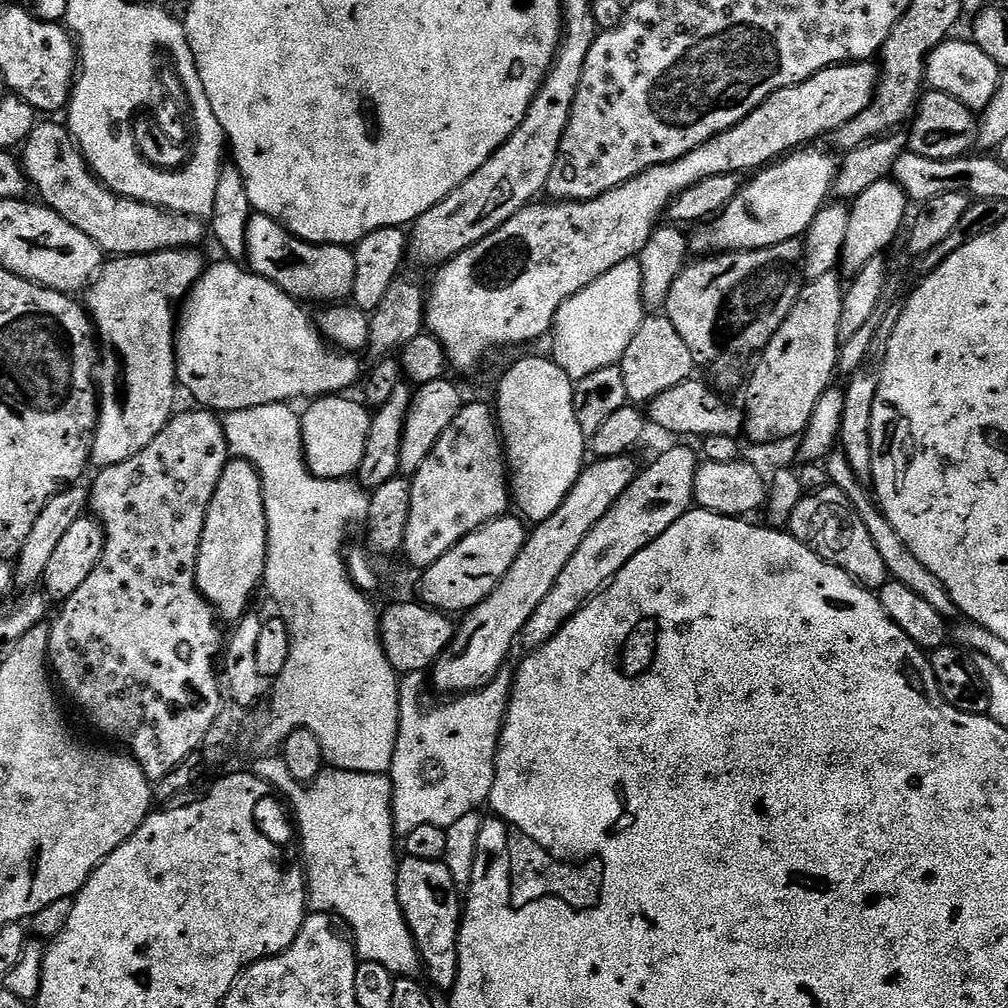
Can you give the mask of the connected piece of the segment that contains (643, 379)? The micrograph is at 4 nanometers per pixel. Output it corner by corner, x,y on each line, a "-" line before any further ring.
648,314
638,326
638,334
630,338
630,346
626,346
626,354
622,354
618,367
622,370
622,378
626,381
626,394
629,401
636,406
647,406
654,398
658,398
658,394
666,394
666,390
674,390
674,386
693,379
692,367
697,367
697,364
698,361
692,355
690,346
686,346
682,334
674,330
674,322
670,322
664,314
660,316

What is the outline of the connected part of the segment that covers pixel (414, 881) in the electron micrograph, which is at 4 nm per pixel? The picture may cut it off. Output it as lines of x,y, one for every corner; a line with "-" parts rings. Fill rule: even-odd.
405,855
396,866
396,889
398,890
398,902
402,914
408,923
408,929
412,931
412,937
416,943
416,949
420,951
421,965
428,968
429,980
438,990
451,990
456,984
458,974
458,950
456,945
460,943
460,926
462,923
462,890
454,882
454,877
444,864
443,860
426,862
422,858
414,858

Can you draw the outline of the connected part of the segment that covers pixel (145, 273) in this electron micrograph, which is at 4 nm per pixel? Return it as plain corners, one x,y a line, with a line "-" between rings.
171,248
145,256
117,256
109,259
96,273
86,289
86,307
92,317
99,343
108,347
112,361
103,365
98,376
100,416
96,420
96,437
92,443
91,463
97,469
109,468
126,458
134,458
172,421
177,411
176,392
176,329
178,305
204,273
206,259
196,248

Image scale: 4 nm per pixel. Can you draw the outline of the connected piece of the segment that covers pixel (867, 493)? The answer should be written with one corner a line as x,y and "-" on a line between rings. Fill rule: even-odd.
842,450
833,451
828,456
826,460
826,471
829,481
850,498
851,504
858,511
858,516
865,523
866,530
869,531
870,538
873,539
874,546
878,549
878,554
881,555
883,562
886,564
889,577
902,582
904,586
909,586
910,590
918,594
920,598
925,599
934,610
938,610
938,614
942,614
949,622
957,621
960,615
953,600
949,596
949,592
926,570
922,562
918,562
918,558
915,558
914,554
911,554
909,548
902,542
902,538
898,536
898,532
890,526
889,520
881,512
873,493
854,474
853,468
850,466
849,460

